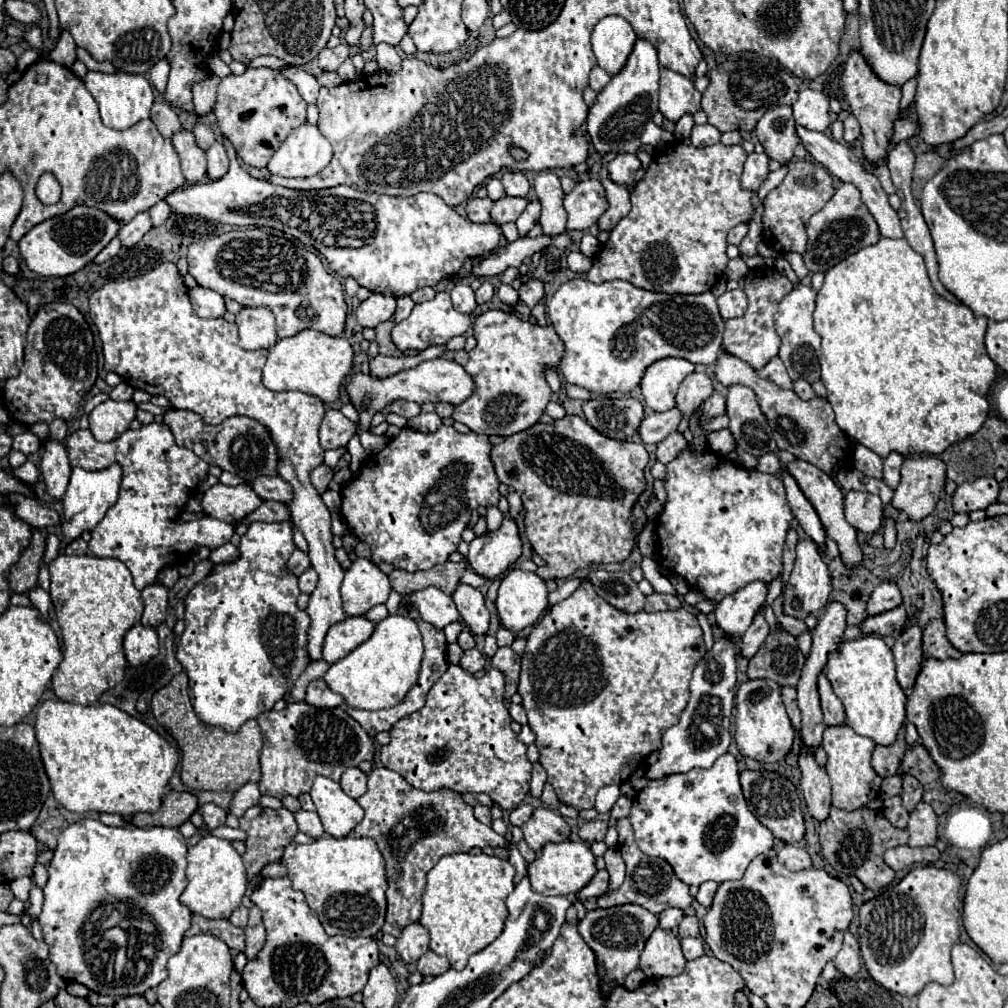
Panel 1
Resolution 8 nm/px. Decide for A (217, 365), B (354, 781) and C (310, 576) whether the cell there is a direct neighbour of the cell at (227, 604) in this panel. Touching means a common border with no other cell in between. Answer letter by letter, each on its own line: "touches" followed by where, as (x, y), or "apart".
A: touches (306, 635)
B: apart
C: touches (299, 585)

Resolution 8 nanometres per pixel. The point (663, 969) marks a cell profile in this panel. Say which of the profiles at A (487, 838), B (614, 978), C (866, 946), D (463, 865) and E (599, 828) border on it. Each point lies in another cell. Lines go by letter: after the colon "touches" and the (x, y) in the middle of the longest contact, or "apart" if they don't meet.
A: apart
B: touches (641, 951)
C: apart
D: apart
E: apart

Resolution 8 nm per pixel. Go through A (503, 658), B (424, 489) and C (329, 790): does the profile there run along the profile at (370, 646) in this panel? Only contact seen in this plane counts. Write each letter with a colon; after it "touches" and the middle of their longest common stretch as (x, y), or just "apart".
A: apart
B: apart
C: apart

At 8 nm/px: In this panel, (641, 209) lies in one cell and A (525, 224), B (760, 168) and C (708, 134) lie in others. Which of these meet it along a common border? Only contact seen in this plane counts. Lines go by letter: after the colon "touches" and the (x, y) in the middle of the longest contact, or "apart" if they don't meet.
A: apart
B: touches (741, 174)
C: touches (705, 146)

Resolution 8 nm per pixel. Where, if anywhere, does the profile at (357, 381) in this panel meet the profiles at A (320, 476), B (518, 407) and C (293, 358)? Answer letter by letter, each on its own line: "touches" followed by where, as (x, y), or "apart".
A: apart
B: touches (473, 385)
C: touches (346, 378)

